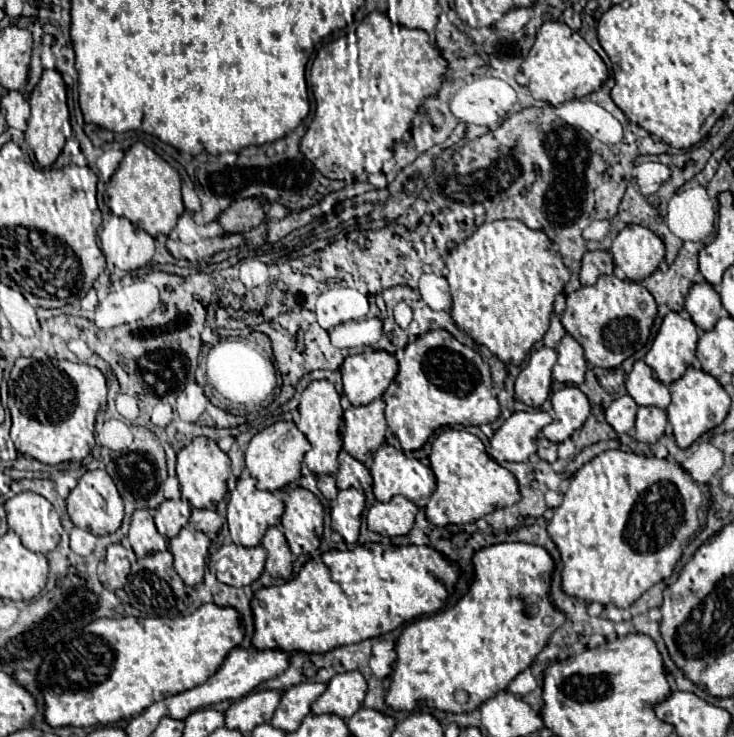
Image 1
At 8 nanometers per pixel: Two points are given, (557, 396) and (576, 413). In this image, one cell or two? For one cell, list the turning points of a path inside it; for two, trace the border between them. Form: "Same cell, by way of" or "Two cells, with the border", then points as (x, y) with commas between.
Same cell, by way of (569, 404)

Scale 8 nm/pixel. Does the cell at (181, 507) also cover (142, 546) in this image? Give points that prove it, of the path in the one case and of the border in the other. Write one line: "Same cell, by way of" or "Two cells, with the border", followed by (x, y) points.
Two cells, with the border (153, 510), (155, 517), (155, 526), (157, 527), (159, 534), (161, 534), (161, 536), (166, 537), (167, 540)

